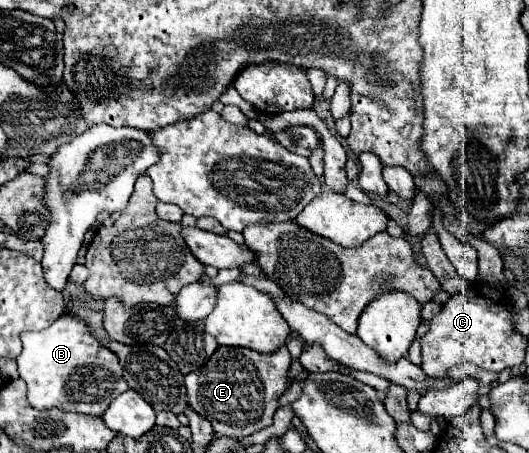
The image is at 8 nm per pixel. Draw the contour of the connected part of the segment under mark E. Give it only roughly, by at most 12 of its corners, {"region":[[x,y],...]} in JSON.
{"region":[[219,347],[185,377],[217,435],[269,427],[291,355]]}

